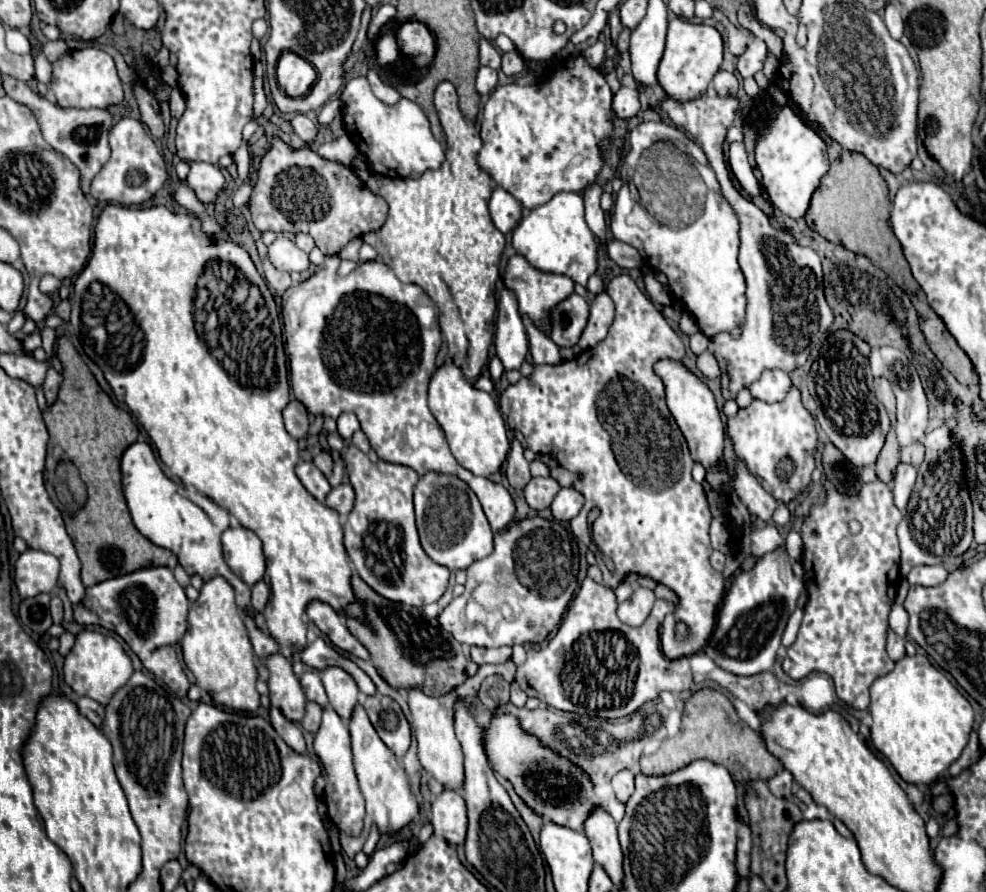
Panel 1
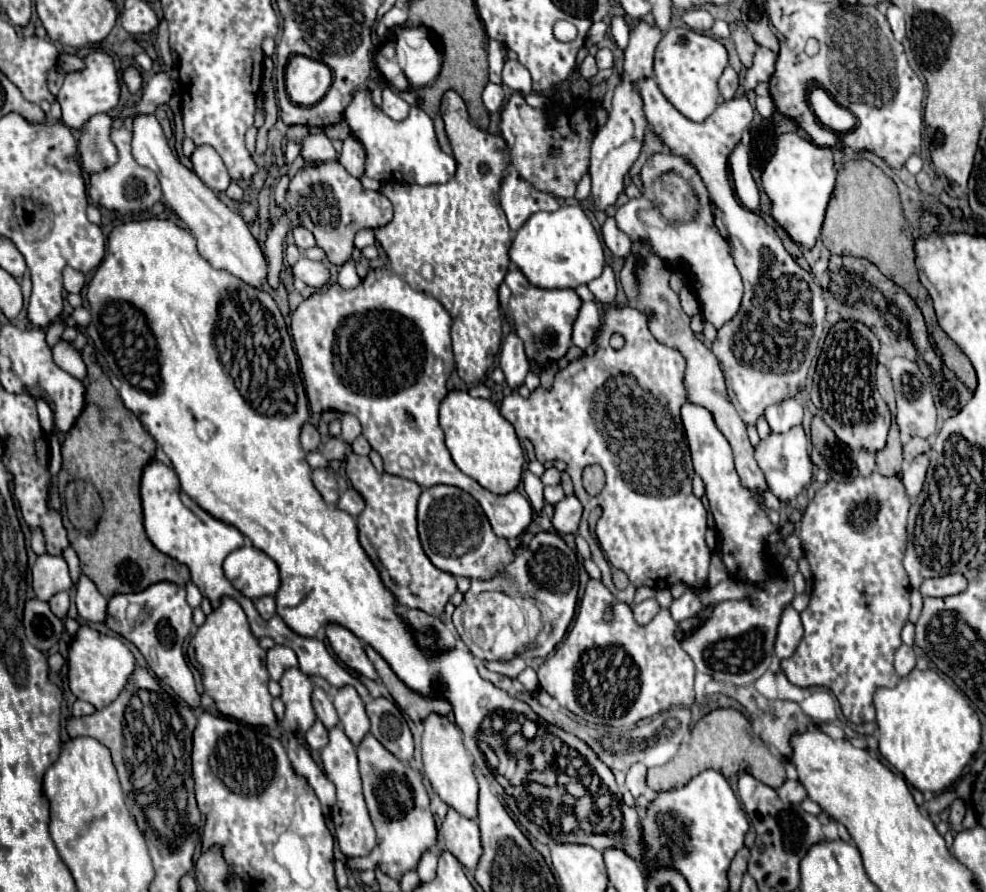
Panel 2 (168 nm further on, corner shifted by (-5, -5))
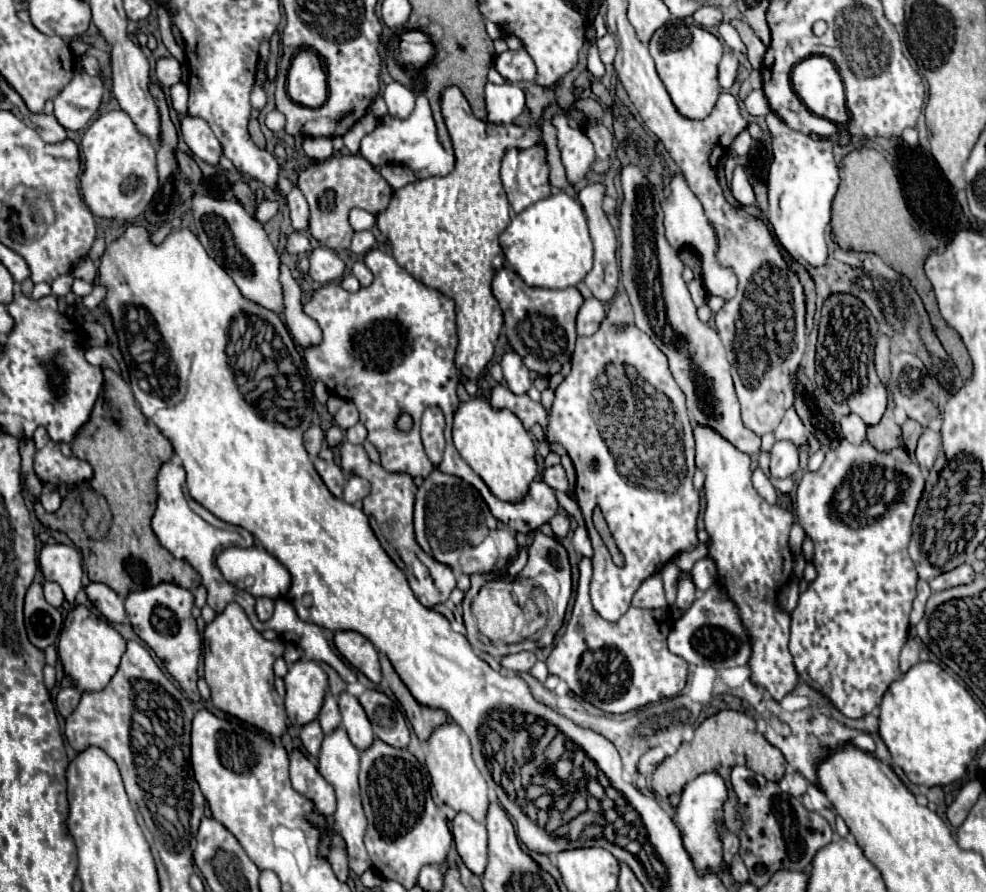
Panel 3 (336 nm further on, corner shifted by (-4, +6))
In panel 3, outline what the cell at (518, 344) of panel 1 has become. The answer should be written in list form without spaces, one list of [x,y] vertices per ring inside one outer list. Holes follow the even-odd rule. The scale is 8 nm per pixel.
[[[508,349],[508,351],[504,353],[500,365],[502,365],[502,371],[504,371],[506,385],[510,387],[512,393],[522,395],[522,393],[526,393],[526,391],[532,387],[530,371],[528,371],[528,367],[524,365],[522,357],[520,357],[514,349]]]

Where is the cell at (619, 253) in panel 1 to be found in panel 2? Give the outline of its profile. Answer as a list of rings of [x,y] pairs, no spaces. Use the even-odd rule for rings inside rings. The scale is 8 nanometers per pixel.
[[[609,216],[603,224],[603,240],[607,244],[607,248],[615,254],[615,256],[621,256],[625,258],[631,250],[631,240],[627,238],[627,234],[623,234],[617,224],[615,224],[615,218]]]

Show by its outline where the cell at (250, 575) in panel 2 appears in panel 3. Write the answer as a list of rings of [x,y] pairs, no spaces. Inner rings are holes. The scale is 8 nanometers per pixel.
[[[260,545],[228,547],[218,555],[216,563],[218,563],[218,567],[228,583],[236,585],[238,589],[248,591],[254,597],[266,595],[270,599],[278,599],[278,597],[284,597],[290,589],[290,573],[286,571],[286,567],[276,557],[272,557],[266,549],[262,549]]]

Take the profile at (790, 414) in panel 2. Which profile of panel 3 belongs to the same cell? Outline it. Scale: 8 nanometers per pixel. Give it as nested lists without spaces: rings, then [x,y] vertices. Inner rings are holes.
[[[790,407],[790,409],[786,411],[786,415],[782,417],[782,421],[780,421],[780,425],[776,427],[774,435],[776,435],[776,439],[790,439],[790,441],[794,441],[796,445],[806,443],[806,429],[804,429],[804,425],[802,425],[798,413],[794,411],[794,407]]]

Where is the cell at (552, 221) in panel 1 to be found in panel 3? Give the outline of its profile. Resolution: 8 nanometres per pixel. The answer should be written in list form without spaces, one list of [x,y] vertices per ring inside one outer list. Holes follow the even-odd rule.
[[[560,191],[536,201],[518,213],[500,235],[500,247],[508,265],[532,287],[564,289],[576,285],[592,269],[594,249],[586,225],[586,213],[578,199]]]

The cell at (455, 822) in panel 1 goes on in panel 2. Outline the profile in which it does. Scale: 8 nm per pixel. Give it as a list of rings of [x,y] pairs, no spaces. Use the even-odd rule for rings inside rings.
[[[449,808],[445,820],[443,820],[443,838],[447,850],[469,870],[475,870],[481,858],[481,838],[479,838],[479,826],[477,820],[467,820],[459,816],[453,808]]]

